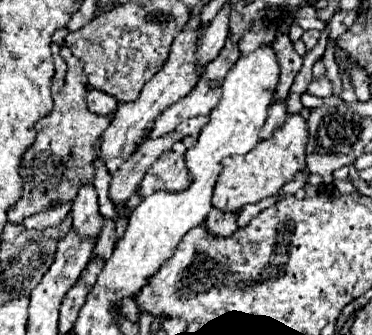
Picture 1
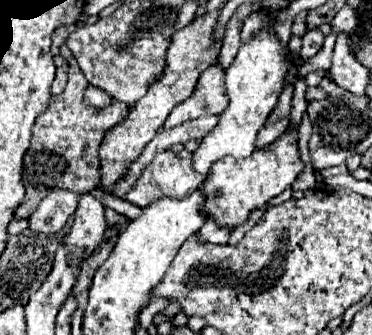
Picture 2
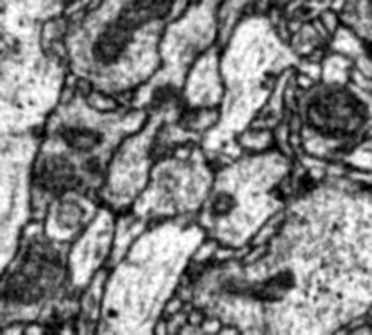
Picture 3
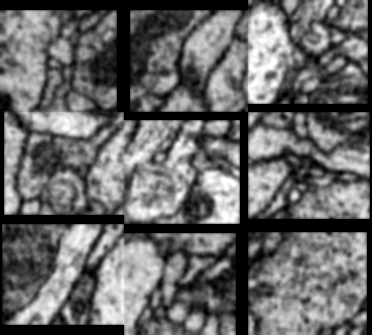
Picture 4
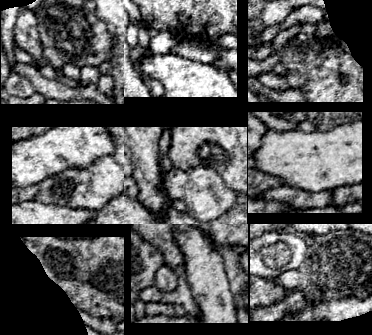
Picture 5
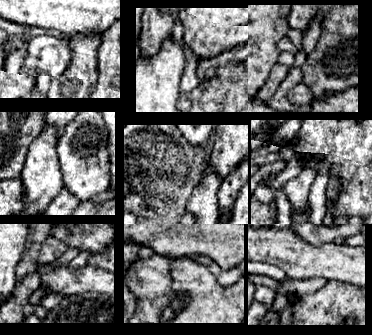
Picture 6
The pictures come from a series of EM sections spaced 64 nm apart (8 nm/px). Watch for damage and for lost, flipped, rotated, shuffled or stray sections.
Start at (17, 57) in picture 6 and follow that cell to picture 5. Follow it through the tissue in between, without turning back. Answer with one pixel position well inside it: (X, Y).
(290, 278)

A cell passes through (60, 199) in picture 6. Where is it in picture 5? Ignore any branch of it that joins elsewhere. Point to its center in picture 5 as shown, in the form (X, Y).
(127, 185)

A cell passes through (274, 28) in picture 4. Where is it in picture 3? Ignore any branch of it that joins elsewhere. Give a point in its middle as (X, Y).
(252, 62)

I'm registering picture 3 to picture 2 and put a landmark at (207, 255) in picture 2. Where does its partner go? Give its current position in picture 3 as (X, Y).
(217, 261)

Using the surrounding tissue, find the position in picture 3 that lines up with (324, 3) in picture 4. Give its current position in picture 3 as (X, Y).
(318, 5)

